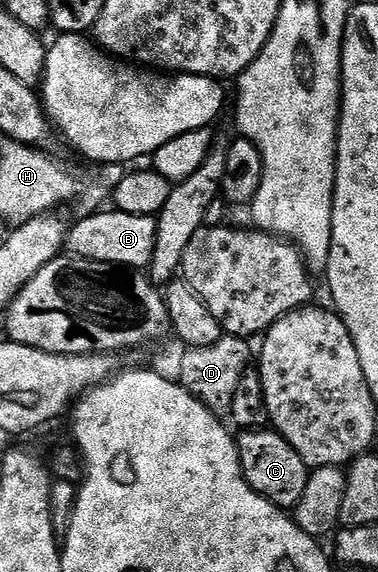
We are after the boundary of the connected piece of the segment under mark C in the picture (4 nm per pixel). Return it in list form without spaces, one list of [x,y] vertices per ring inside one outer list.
[[[275,429],[241,430],[236,439],[236,448],[240,454],[240,468],[244,479],[257,493],[266,497],[276,507],[294,509],[298,501],[302,499],[302,489],[306,489],[306,481],[310,474],[310,468],[304,464],[302,457],[292,448]]]

